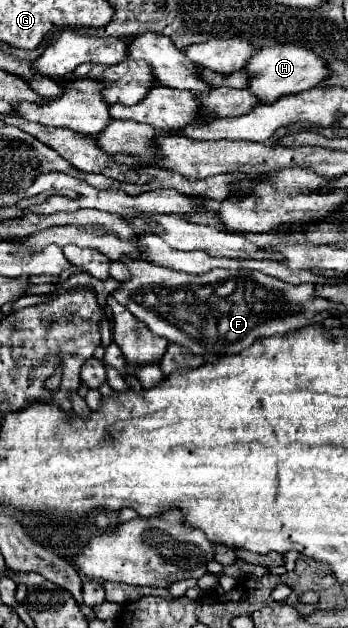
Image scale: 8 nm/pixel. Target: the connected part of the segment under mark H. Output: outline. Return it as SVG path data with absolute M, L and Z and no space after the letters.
M275 45L259 49L251 57L247 71L249 71L249 91L257 95L261 103L275 103L283 95L313 89L329 75L329 67L325 67L325 61L321 61L321 57L317 57L317 53L313 53L311 49L299 45Z

